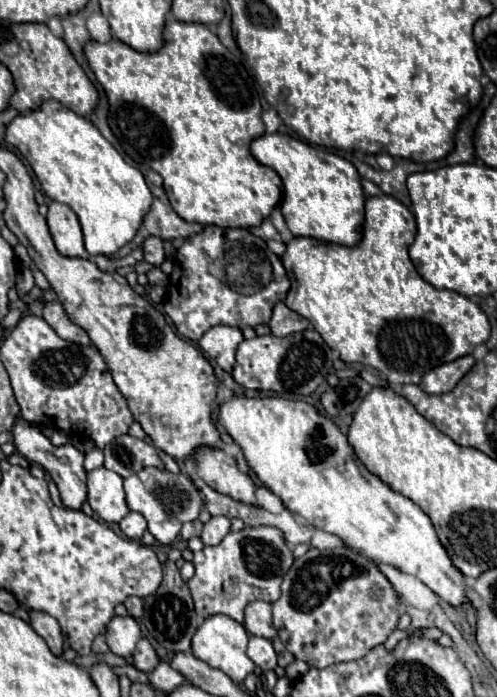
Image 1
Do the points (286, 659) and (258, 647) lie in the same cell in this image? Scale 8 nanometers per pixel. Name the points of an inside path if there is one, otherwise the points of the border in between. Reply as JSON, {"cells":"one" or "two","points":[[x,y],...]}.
{"cells":"two","points":[[272,640],[274,649],[276,650],[278,656],[278,666]]}

